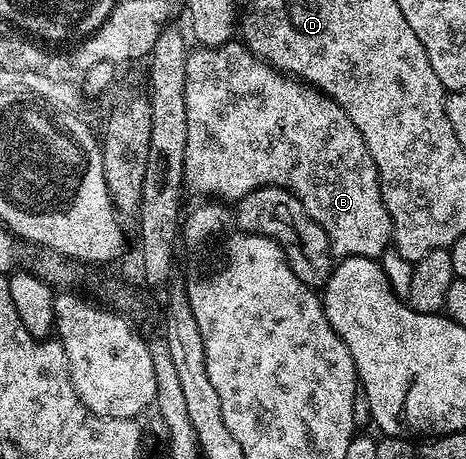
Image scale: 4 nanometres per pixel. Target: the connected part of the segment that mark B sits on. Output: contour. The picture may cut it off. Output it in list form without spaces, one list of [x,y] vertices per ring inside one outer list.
[[[231,40],[225,42],[222,46],[207,46],[205,48],[194,48],[189,51],[187,56],[187,76],[184,81],[184,108],[187,110],[187,146],[183,158],[183,176],[185,178],[185,189],[190,190],[194,194],[202,194],[198,196],[205,196],[210,200],[225,200],[227,203],[237,203],[239,198],[243,198],[248,192],[252,192],[261,186],[282,186],[286,190],[291,190],[295,196],[300,200],[300,204],[304,204],[304,212],[308,212],[308,216],[312,216],[312,220],[316,220],[320,224],[320,228],[324,230],[328,240],[330,241],[330,253],[337,256],[339,259],[343,258],[372,258],[375,260],[381,259],[384,251],[388,249],[392,242],[392,224],[388,216],[388,208],[382,203],[382,193],[380,192],[380,184],[378,183],[378,169],[372,160],[372,156],[368,152],[368,148],[364,144],[364,140],[360,136],[360,132],[356,128],[356,124],[352,124],[352,120],[348,120],[348,116],[344,112],[344,108],[340,108],[340,104],[336,104],[331,98],[327,98],[321,90],[314,89],[313,86],[300,82],[296,78],[290,77],[288,74],[281,74],[280,71],[274,69],[269,62],[263,62],[257,54],[253,54],[245,44],[238,40]]]

